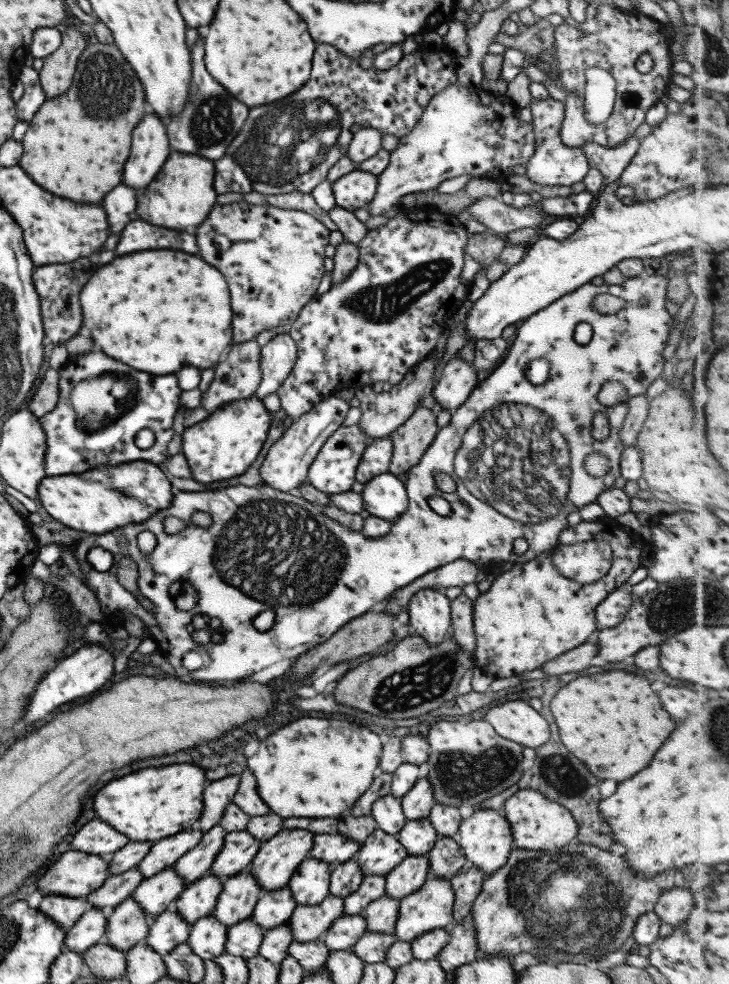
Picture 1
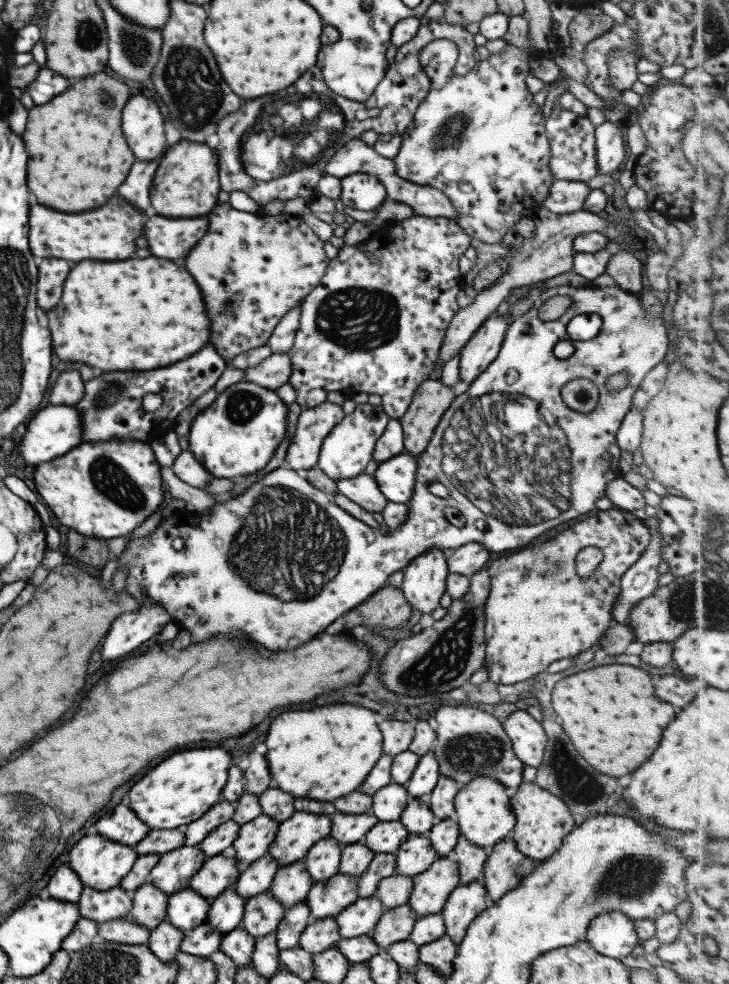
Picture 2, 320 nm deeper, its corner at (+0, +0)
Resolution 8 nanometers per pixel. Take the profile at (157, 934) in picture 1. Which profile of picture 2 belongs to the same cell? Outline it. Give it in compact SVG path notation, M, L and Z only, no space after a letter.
M189 886L168 895L166 903L164 921L184 933L204 924L210 907L210 902Z

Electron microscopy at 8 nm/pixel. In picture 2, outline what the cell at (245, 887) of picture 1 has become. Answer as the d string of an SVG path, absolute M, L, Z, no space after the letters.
M266 853L240 871L234 885L235 892L247 900L269 890L277 869L277 862Z

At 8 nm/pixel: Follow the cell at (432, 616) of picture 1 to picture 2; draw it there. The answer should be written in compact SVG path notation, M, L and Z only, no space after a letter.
M429 549L412 558L402 568L403 583L400 586L405 600L413 610L421 614L439 607L439 598L445 592L448 575L447 554L439 549Z

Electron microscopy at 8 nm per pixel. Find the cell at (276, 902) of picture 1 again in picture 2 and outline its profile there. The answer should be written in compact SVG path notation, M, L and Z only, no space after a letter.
M299 860L278 867L269 890L273 898L287 909L304 902L312 883L312 876L305 870L303 860Z

